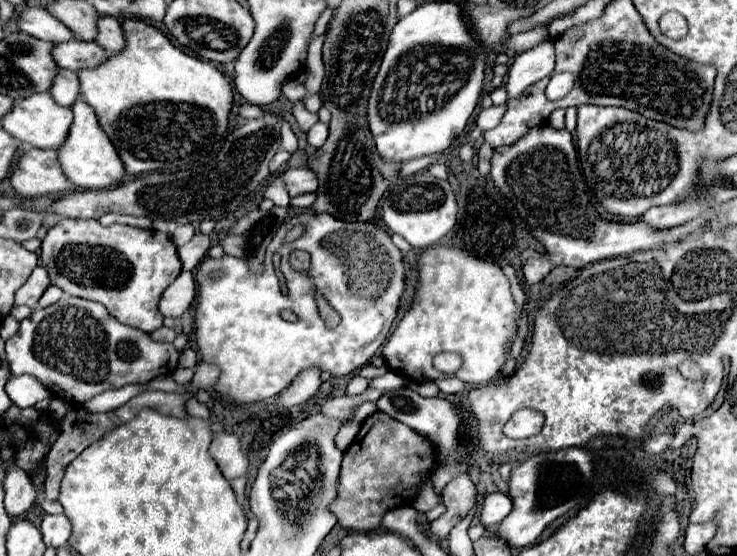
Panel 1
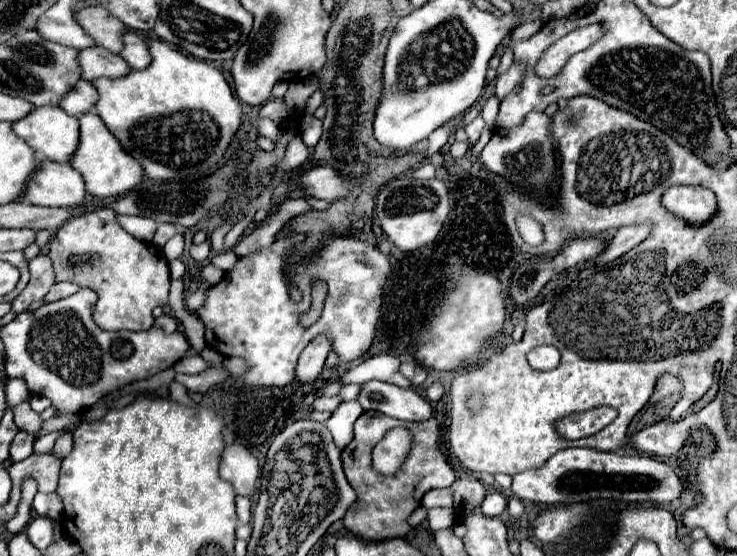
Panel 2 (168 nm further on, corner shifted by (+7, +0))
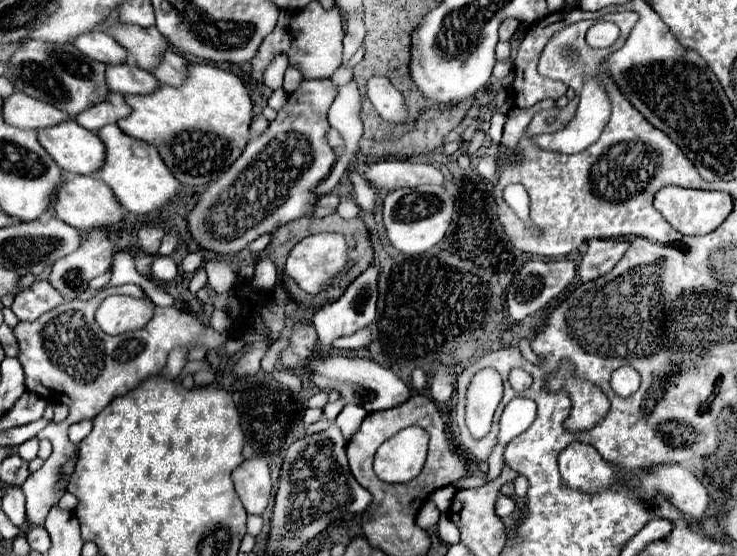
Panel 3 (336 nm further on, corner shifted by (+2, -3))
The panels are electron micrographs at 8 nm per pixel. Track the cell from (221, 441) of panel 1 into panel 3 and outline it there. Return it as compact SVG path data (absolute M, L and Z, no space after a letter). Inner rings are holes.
M253 457L233 471L237 495L249 515L263 515L271 499L271 471L261 457Z

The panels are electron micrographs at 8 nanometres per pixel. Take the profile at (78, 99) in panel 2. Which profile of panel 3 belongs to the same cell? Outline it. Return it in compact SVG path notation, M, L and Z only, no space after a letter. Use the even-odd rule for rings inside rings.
M111 93L105 103L99 103L97 107L91 107L89 111L83 111L81 115L75 117L75 121L89 129L89 131L99 131L101 127L109 123L117 123L119 119L131 115L131 107L125 103L125 97L121 93Z

